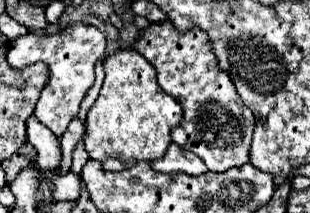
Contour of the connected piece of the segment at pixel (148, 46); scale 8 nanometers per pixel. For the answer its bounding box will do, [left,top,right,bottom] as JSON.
[135,23,255,173]

